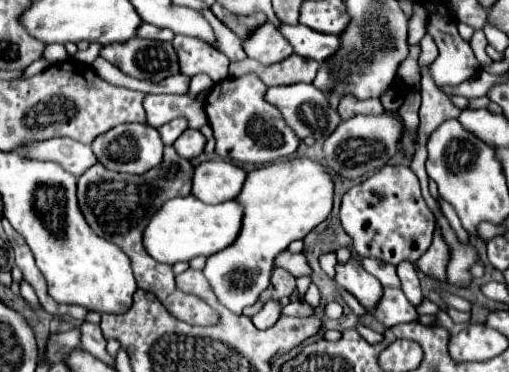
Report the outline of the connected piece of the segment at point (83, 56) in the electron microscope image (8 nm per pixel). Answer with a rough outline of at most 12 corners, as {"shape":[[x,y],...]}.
{"shape":[[89,44],[87,50],[79,50],[73,60],[93,64],[101,46]]}

